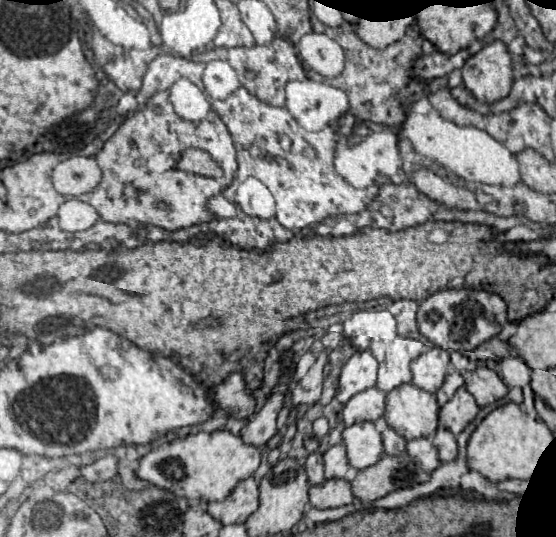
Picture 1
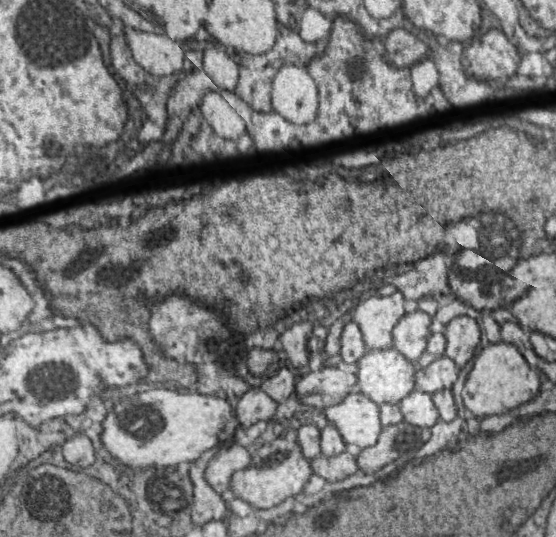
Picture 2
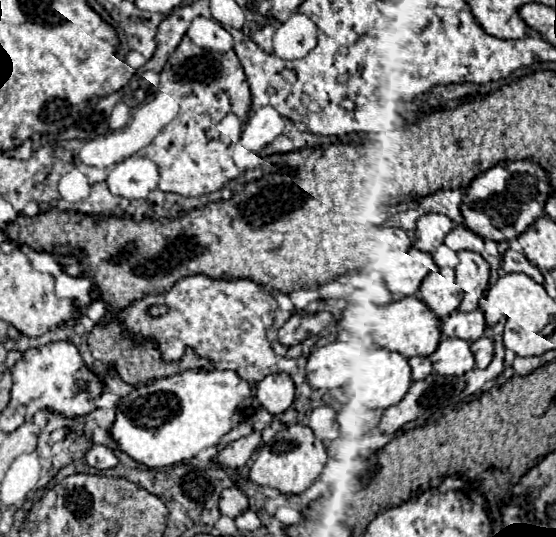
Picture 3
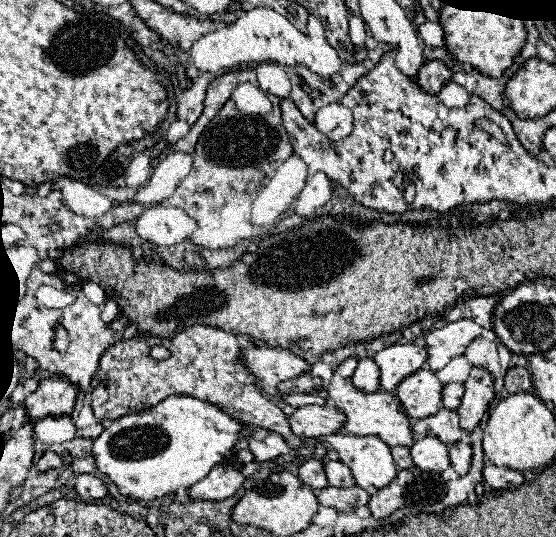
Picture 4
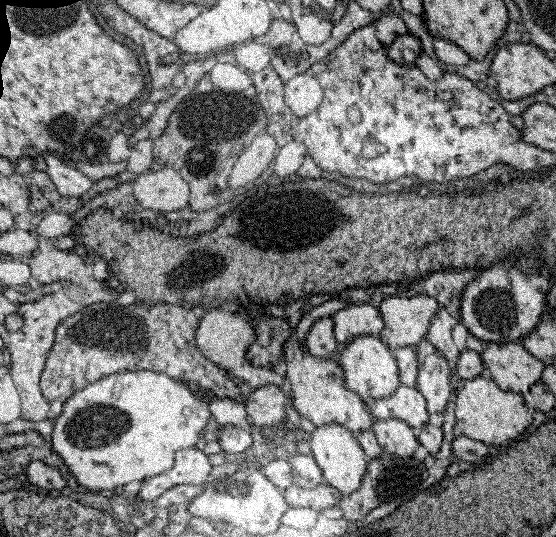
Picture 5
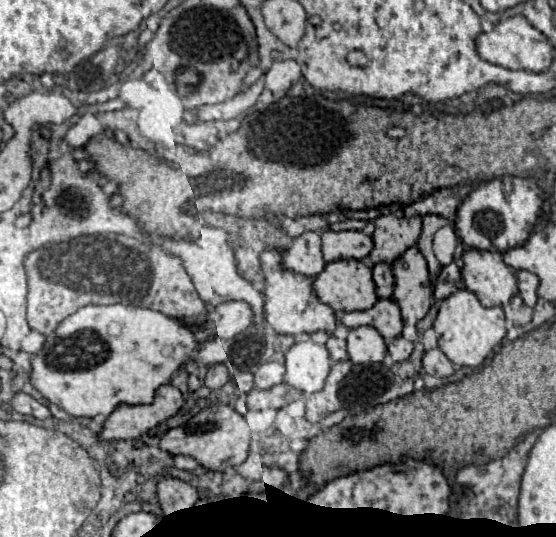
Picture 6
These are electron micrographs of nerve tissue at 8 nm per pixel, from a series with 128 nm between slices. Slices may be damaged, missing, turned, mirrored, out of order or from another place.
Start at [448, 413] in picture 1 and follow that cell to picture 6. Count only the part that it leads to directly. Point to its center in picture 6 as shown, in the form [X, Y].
[385, 317]

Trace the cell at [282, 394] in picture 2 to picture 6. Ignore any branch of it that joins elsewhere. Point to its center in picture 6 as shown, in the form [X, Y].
[64, 278]

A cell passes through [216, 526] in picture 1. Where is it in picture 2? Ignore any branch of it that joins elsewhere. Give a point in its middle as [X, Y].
[208, 505]

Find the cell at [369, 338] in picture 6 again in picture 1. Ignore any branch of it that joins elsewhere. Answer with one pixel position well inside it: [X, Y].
[425, 455]

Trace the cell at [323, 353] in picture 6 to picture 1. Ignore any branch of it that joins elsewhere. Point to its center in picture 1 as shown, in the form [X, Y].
[364, 446]

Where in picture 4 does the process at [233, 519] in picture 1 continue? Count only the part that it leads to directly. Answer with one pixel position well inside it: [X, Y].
[224, 481]

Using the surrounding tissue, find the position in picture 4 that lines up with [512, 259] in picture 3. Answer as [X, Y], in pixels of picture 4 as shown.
[529, 378]

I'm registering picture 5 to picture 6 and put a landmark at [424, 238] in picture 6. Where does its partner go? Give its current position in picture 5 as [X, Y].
[431, 320]

